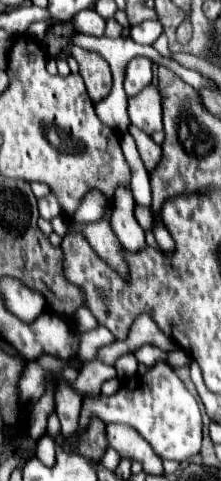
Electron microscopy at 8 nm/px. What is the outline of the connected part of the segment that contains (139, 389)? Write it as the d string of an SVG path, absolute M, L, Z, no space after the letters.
M158 363L156 367L148 369L144 375L136 375L128 379L118 393L106 397L83 397L79 427L77 433L69 438L59 435L56 444L75 443L78 435L86 429L92 416L97 416L106 424L124 423L135 428L150 445L154 453L162 459L172 459L178 463L188 461L190 457L198 455L202 445L202 417L196 399L184 387L180 377L174 373L172 367Z

